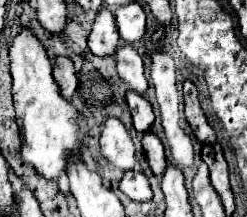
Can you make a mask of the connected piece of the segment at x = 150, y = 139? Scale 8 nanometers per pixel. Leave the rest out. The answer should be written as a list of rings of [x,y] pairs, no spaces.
[[[146,132],[142,138],[142,148],[146,154],[146,162],[150,164],[152,172],[156,176],[162,176],[162,172],[166,170],[166,156],[164,156],[164,144],[160,142],[160,138],[154,132]]]

